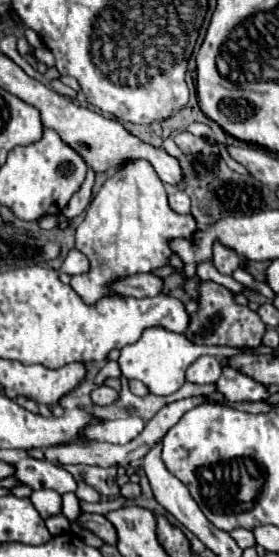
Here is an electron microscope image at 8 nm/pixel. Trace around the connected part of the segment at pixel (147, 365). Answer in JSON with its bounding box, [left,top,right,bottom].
[118,327,243,395]

